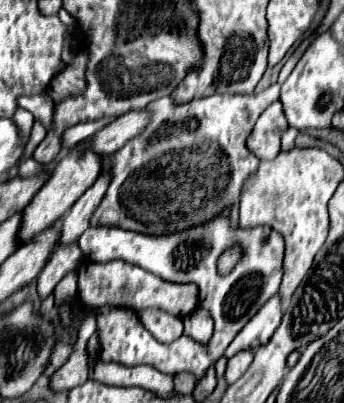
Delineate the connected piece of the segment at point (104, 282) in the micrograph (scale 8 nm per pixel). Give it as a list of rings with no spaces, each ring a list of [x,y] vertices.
[[[115,259],[107,263],[93,263],[85,261],[77,269],[79,275],[79,297],[85,305],[99,307],[99,305],[115,305],[127,309],[161,309],[177,317],[185,317],[197,307],[197,287],[193,283],[169,283],[161,277],[147,273],[139,265]]]

